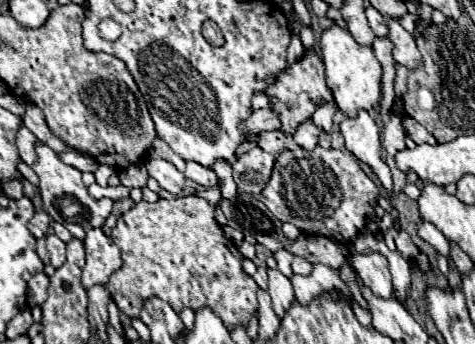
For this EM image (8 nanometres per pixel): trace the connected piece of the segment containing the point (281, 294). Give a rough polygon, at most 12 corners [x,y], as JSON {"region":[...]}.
{"region":[[267,270],[273,310],[285,316],[295,300],[293,286],[279,270]]}

